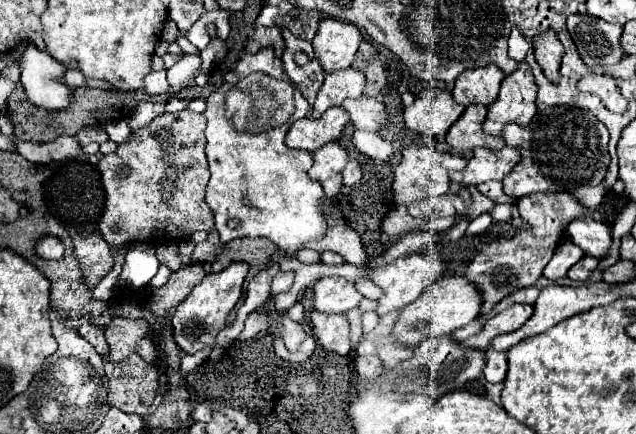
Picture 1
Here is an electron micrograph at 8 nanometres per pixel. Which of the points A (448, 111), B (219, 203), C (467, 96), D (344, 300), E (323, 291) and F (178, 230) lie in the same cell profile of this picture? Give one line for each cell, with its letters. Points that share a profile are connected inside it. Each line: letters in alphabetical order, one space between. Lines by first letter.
A
B
C
D E
F

